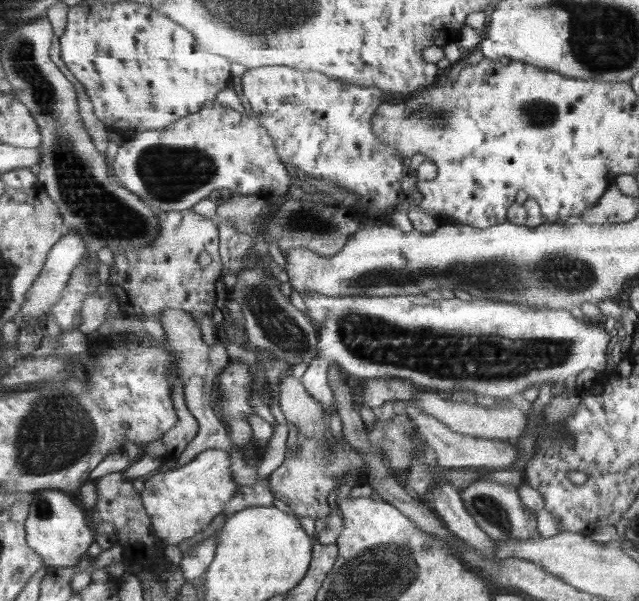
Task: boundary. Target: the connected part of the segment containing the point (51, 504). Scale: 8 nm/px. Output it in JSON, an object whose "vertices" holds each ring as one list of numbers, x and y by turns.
{"vertices":[[39,491,30,495,31,510,26,531,30,547,42,556,48,566,74,567,87,557,96,532,84,517,83,507,76,505,69,493,63,491]]}

